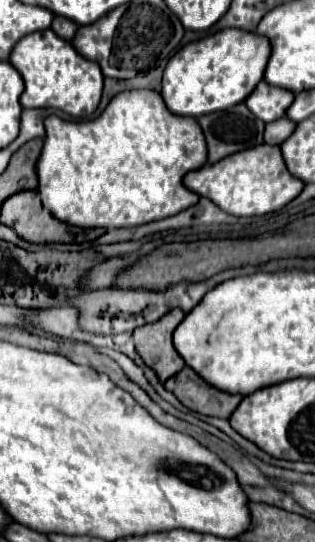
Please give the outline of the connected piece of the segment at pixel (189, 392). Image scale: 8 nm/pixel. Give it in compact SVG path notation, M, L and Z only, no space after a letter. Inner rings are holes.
M183 367L177 375L167 379L165 389L175 393L175 397L189 409L221 419L229 419L243 399L243 395L225 393L209 385L191 367Z

